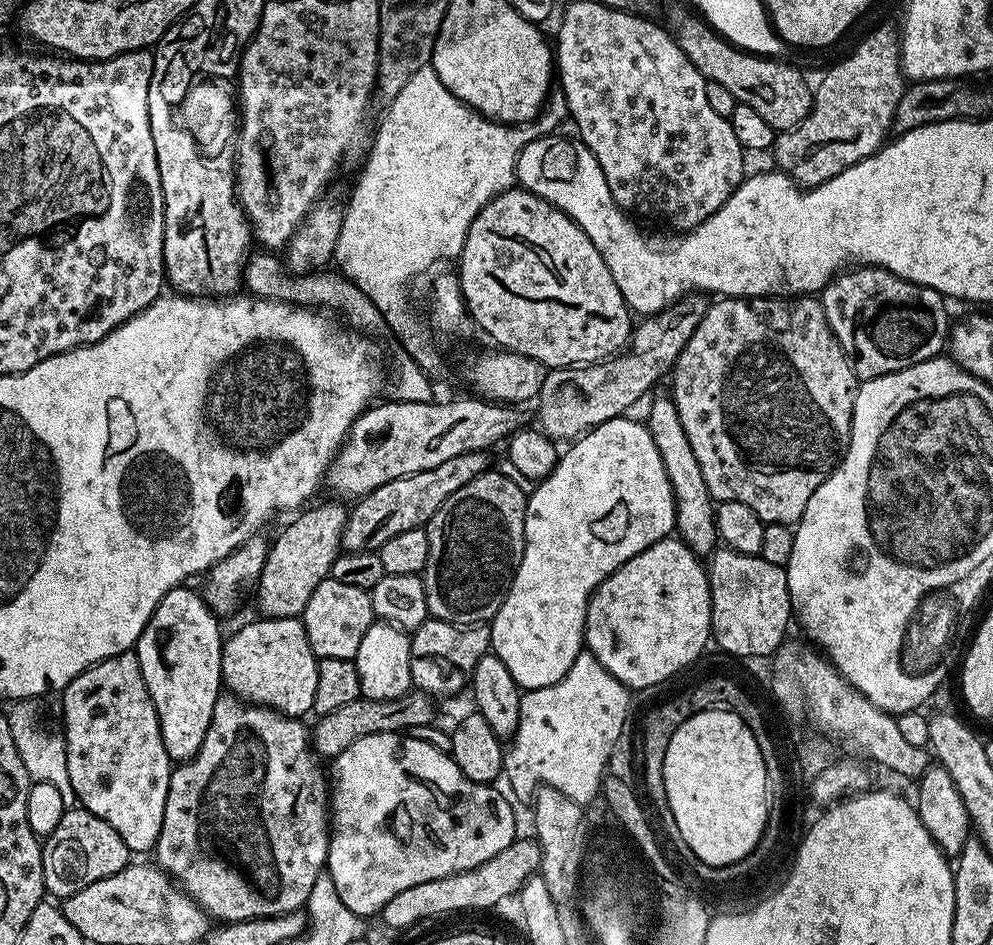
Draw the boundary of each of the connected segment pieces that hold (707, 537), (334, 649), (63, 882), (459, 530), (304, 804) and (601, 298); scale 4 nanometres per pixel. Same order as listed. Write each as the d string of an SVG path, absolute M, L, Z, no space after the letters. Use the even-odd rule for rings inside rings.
M667 395L658 397L648 408L646 423L654 438L654 446L658 446L658 454L662 454L662 466L666 466L666 474L674 490L676 532L679 539L683 540L684 545L694 555L701 558L711 557L718 544L714 501L706 486L706 478L702 478L702 466L698 466L698 458L694 458L694 450L690 450L686 430L682 430L676 404Z
M331 578L322 580L318 590L310 594L302 617L312 653L320 660L326 658L346 658L355 660L358 646L362 646L362 634L374 623L372 598L369 589L346 586Z
M79 806L64 811L62 822L58 822L58 826L54 826L52 833L43 841L40 853L44 890L52 898L67 898L78 894L78 890L86 890L86 886L118 874L118 870L130 862L128 847L126 842L122 842L118 830Z
M495 470L478 474L462 490L454 490L428 521L430 554L426 554L422 579L431 619L475 626L498 614L522 562L528 505L526 492L508 476Z
M221 694L216 700L212 721L206 730L206 738L202 738L202 746L198 746L191 760L177 763L173 767L166 794L162 830L158 834L158 842L154 849L154 860L157 865L166 869L173 881L178 882L179 887L187 892L209 917L216 919L217 916L217 921L266 918L301 911L308 903L310 890L314 890L314 882L325 871L330 835L330 784L327 779L324 781L324 772L319 768L319 764L322 764L321 757L316 755L310 739L309 725L306 726L304 723L303 719L295 716L273 712L271 707L250 704L231 694Z
M513 186L498 194L482 210L474 222L470 224L467 232L466 242L460 251L456 264L456 273L460 282L460 292L463 294L465 309L471 318L498 344L501 349L514 353L520 353L524 357L529 357L538 363L543 364L547 369L577 367L586 364L599 363L602 360L611 359L619 355L631 341L631 331L634 327L631 309L622 298L621 291L614 276L610 273L610 268L602 259L602 254L598 253L598 248L594 242L587 237L586 232L573 222L565 212L553 208L542 198L538 198L533 192Z

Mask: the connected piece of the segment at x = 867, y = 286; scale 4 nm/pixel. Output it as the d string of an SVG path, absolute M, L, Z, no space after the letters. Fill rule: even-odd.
M856 266L851 270L841 271L828 281L822 293L822 303L826 310L828 325L844 347L857 381L873 380L898 370L906 370L918 362L926 362L945 351L950 335L950 319L946 297L921 284L915 284L902 277L887 272L885 268Z

